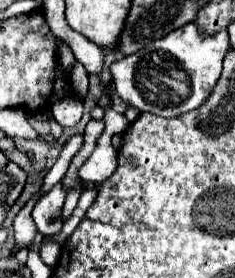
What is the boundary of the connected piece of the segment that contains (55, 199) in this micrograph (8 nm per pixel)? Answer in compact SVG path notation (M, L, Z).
M59 180L33 208L33 220L38 231L44 236L52 236L61 231L63 200L65 200L65 190L63 190L63 182Z

